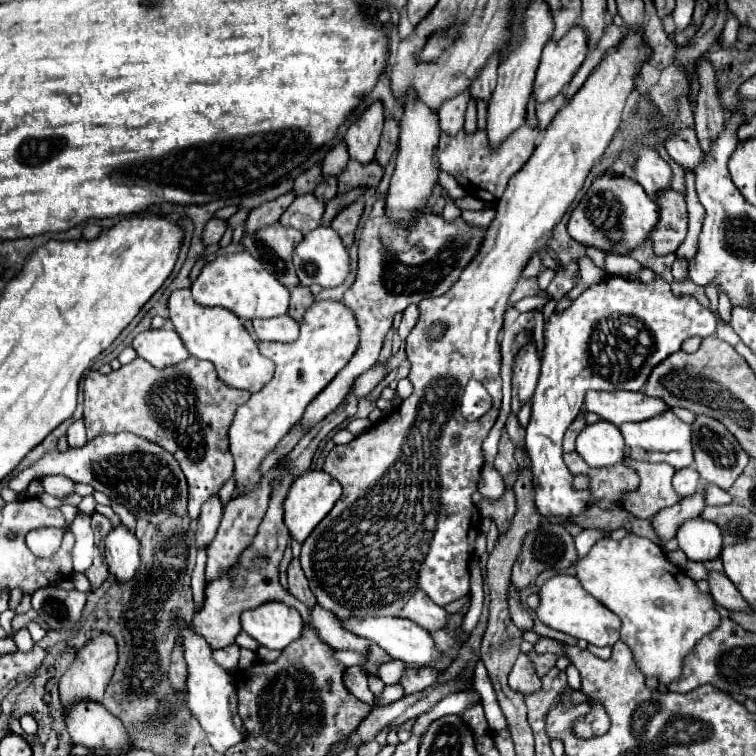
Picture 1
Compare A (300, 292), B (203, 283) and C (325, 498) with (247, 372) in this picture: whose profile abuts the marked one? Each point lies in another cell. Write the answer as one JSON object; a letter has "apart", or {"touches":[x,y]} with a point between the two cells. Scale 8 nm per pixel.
{"A":"apart","B":{"touches":[215,306]},"C":"apart"}

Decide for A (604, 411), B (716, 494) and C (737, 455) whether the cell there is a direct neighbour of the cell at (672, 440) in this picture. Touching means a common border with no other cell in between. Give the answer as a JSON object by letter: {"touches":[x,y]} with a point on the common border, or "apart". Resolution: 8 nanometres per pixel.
{"A":{"touches":[646,419]},"B":"apart","C":{"touches":[691,445]}}

